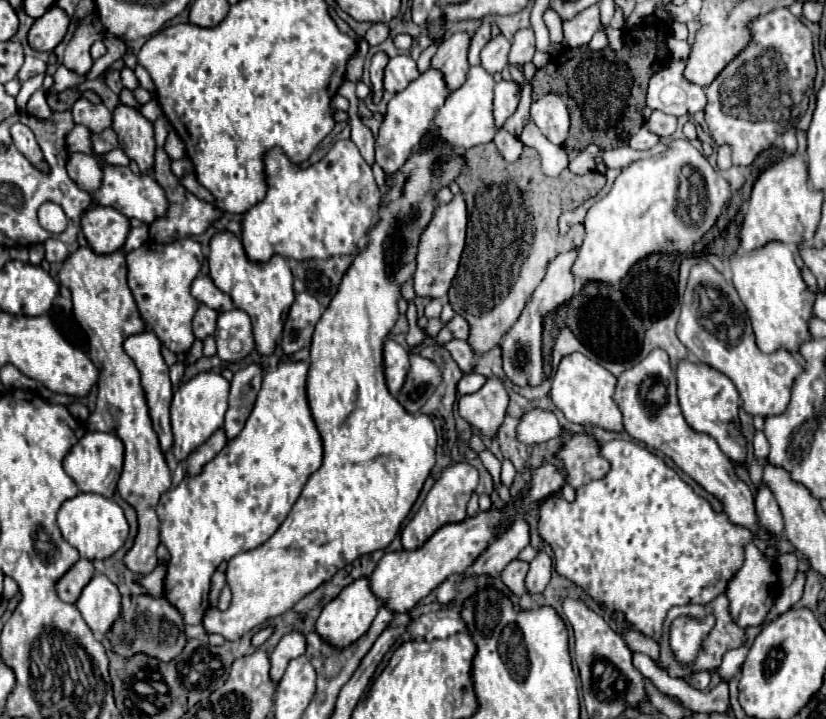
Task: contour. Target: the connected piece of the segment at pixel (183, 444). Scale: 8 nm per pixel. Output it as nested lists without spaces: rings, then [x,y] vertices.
[[[200,372],[198,376],[184,382],[174,392],[170,418],[172,418],[172,432],[174,432],[172,452],[176,460],[186,460],[194,448],[204,444],[222,426],[222,420],[228,408],[228,390],[230,390],[230,382],[220,374]]]

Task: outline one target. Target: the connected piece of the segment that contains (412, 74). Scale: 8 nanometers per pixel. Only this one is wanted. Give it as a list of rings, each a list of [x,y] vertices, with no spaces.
[[[410,54],[390,58],[390,62],[384,70],[384,90],[388,94],[398,94],[418,76],[420,76],[420,72],[416,68],[416,60],[412,60]]]

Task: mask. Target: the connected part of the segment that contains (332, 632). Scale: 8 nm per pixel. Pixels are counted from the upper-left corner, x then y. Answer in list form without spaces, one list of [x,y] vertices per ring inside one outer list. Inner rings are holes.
[[[360,578],[360,580],[352,582],[350,586],[346,586],[330,604],[326,604],[326,608],[322,610],[322,614],[316,622],[316,632],[328,644],[334,644],[334,648],[348,648],[350,644],[354,644],[354,640],[358,640],[360,636],[364,636],[368,632],[374,616],[378,614],[378,608],[380,608],[380,604],[370,590],[368,578]]]

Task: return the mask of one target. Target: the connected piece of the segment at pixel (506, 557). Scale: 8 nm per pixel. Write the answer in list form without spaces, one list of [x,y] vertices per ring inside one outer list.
[[[516,520],[510,526],[510,532],[506,532],[506,536],[498,536],[498,540],[494,540],[494,544],[490,544],[490,548],[486,548],[482,556],[478,556],[478,560],[472,564],[474,576],[496,578],[526,544],[528,544],[528,524],[524,520]]]

